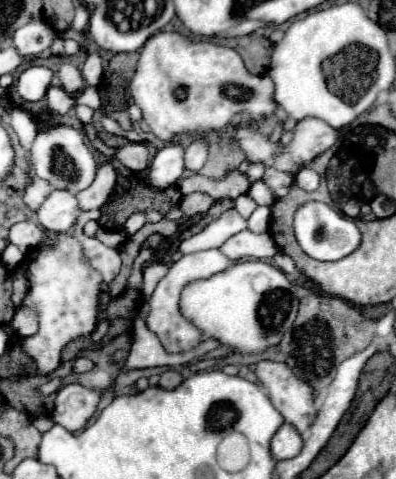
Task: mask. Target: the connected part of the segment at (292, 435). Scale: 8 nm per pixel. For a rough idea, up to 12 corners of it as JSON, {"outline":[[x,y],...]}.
{"outline":[[283,423],[271,441],[277,461],[297,457],[303,439]]}

